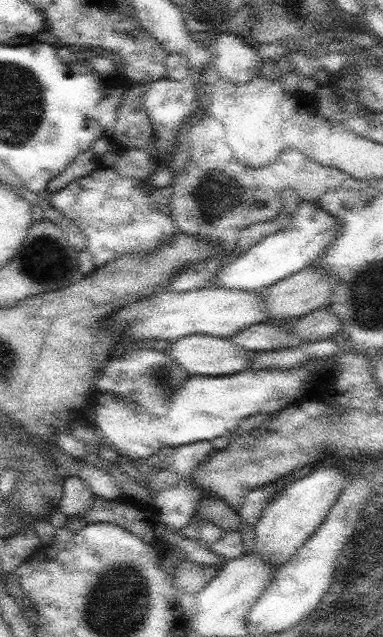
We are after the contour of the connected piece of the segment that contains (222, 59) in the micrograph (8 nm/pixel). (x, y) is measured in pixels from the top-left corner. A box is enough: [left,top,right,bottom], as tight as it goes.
[213,34,263,85]

